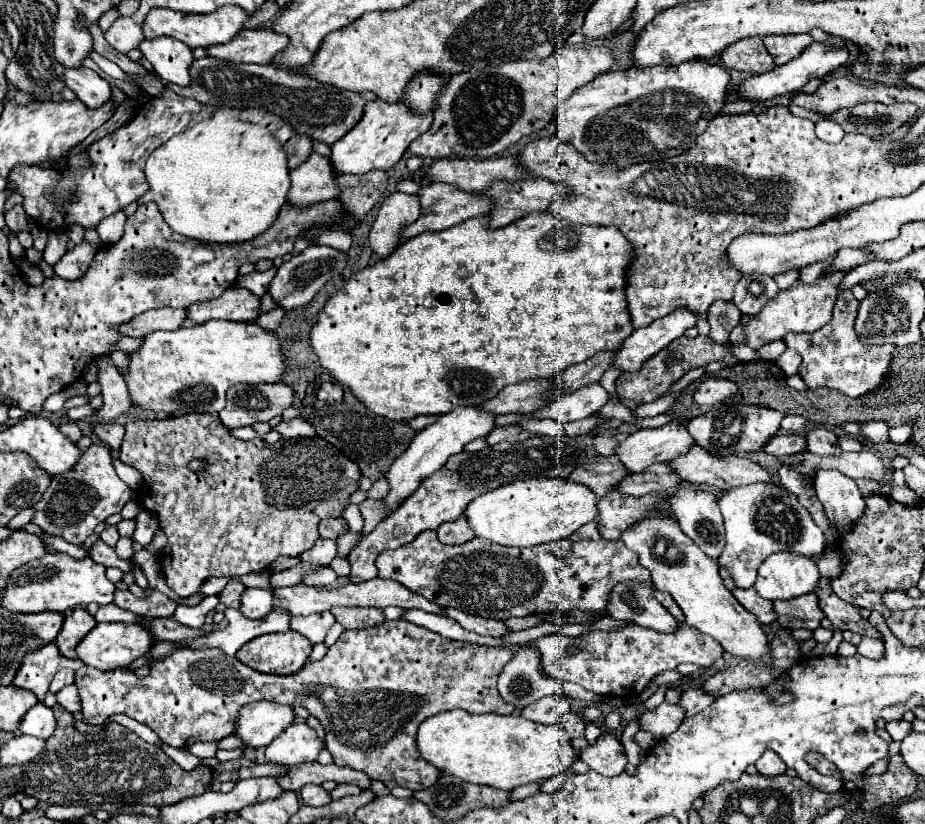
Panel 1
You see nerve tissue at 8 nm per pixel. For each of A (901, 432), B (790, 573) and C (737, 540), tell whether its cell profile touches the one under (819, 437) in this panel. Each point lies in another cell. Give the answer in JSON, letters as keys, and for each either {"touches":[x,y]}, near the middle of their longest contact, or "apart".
{"A":"apart","B":"apart","C":"apart"}

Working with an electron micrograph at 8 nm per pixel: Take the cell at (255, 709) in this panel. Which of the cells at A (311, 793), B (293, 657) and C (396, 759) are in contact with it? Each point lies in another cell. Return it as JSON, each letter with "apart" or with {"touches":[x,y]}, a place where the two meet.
{"A":"apart","B":"apart","C":{"touches":[259,700]}}

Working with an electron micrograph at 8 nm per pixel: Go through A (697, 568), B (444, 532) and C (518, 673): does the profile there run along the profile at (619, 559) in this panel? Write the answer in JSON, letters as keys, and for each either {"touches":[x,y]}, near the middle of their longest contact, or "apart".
{"A":{"touches":[638,559]},"B":{"touches":[452,544]},"C":"apart"}

